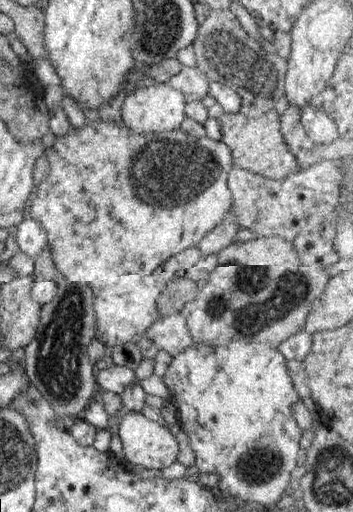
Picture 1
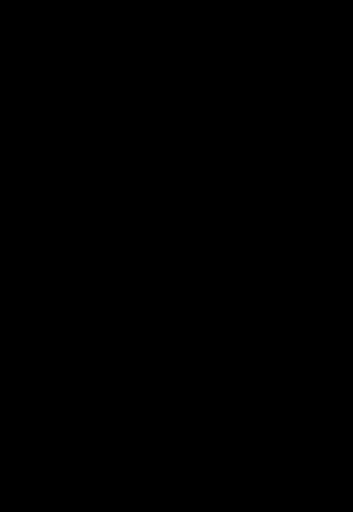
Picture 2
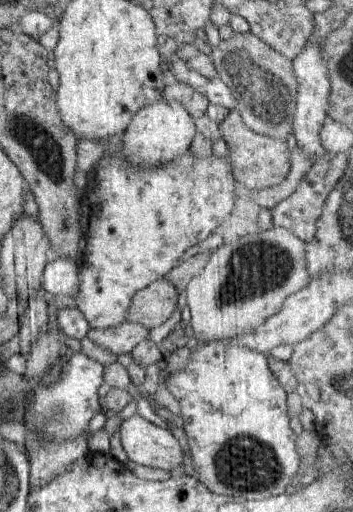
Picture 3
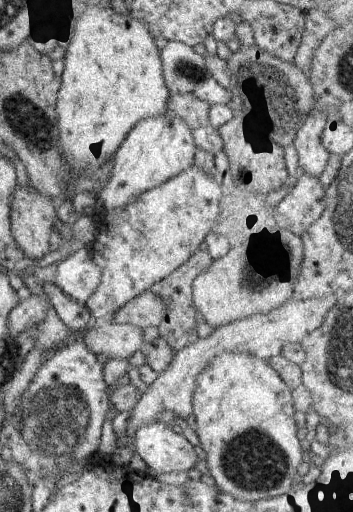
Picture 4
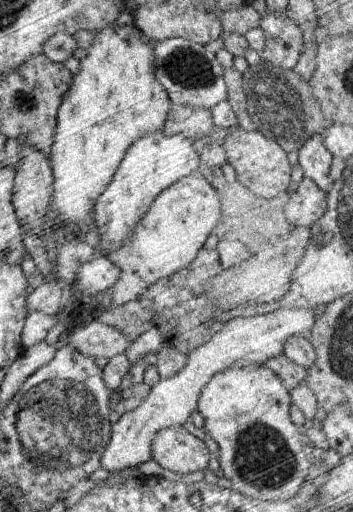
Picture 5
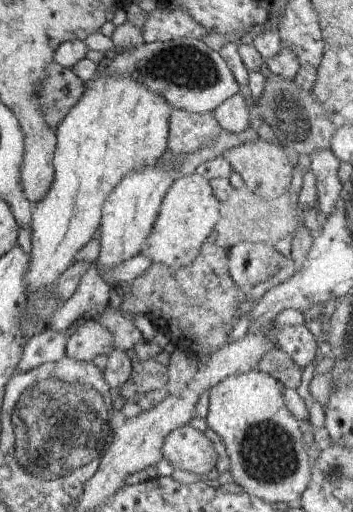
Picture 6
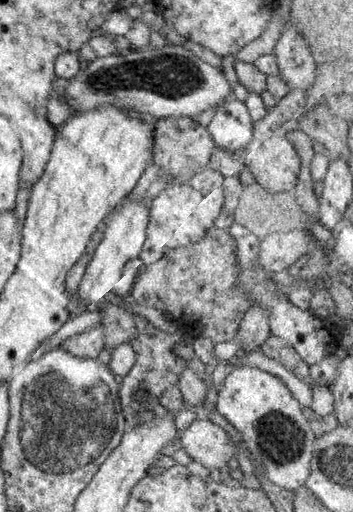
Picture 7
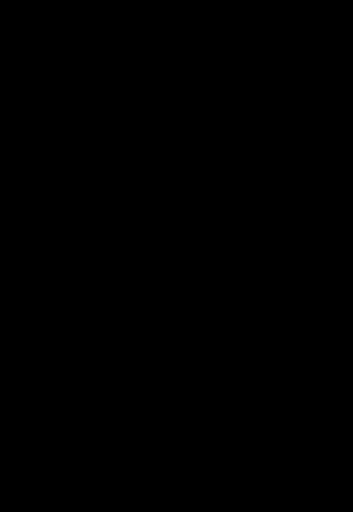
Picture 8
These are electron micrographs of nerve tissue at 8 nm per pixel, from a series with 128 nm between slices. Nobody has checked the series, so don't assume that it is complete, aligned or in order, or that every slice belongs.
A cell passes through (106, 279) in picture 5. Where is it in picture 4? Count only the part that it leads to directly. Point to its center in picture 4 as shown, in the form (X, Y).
(79, 276)

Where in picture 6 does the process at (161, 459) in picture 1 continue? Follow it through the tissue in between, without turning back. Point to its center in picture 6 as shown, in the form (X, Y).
(188, 449)

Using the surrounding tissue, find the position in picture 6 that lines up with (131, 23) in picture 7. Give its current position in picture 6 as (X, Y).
(139, 14)

